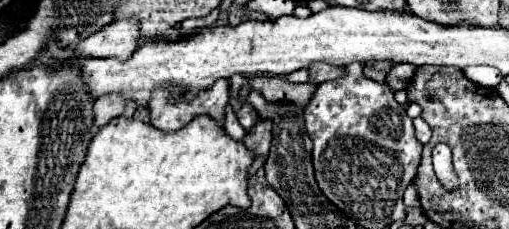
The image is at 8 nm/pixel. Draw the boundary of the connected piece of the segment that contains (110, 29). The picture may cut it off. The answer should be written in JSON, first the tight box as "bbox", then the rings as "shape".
{"bbox":[75,16,139,60],"shape":[[[121,16],[111,24],[91,34],[75,46],[75,52],[89,58],[117,58],[127,60],[139,46],[139,20],[137,16]]]}

